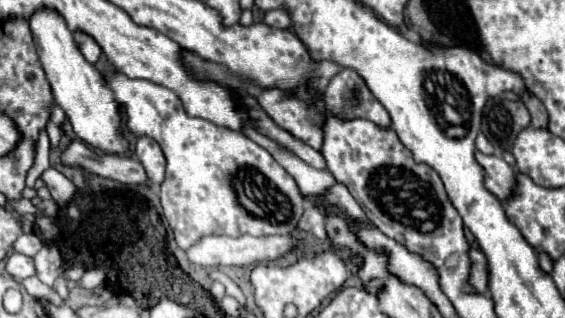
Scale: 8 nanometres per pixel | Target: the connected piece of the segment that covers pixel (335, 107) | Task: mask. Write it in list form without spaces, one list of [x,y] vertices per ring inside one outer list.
[[[344,68],[330,80],[324,98],[328,110],[342,120],[364,118],[372,120],[380,128],[390,126],[390,116],[384,106],[372,96],[362,76],[350,68]]]

